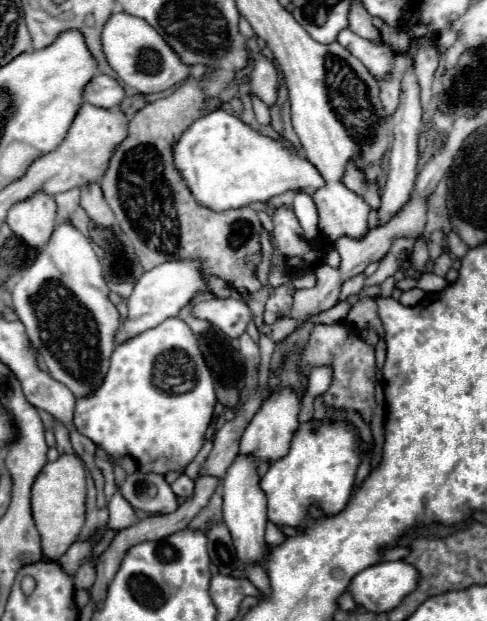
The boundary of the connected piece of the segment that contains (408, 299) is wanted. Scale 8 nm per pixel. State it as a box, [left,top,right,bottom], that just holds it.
[400,288,424,306]

